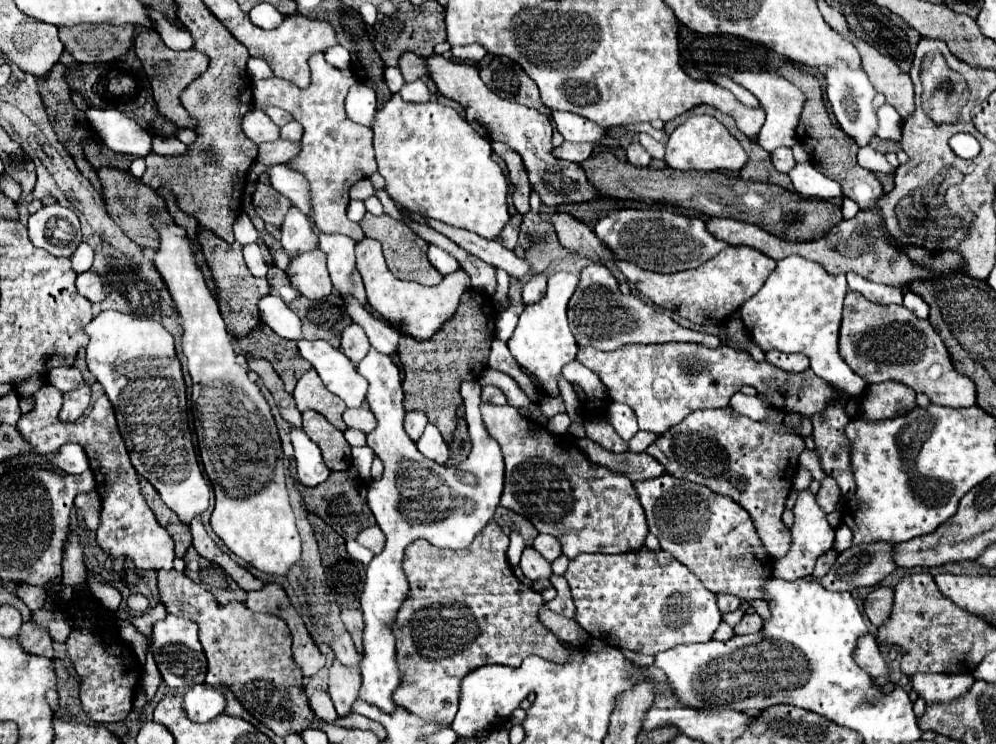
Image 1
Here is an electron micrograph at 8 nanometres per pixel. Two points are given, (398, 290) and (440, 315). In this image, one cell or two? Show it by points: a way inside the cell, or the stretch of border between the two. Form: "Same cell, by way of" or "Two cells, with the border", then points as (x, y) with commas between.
Same cell, by way of (421, 303)

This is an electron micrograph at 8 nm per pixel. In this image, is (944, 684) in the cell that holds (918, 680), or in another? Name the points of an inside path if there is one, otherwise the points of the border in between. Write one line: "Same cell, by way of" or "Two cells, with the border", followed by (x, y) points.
Same cell, by way of (939, 680)

